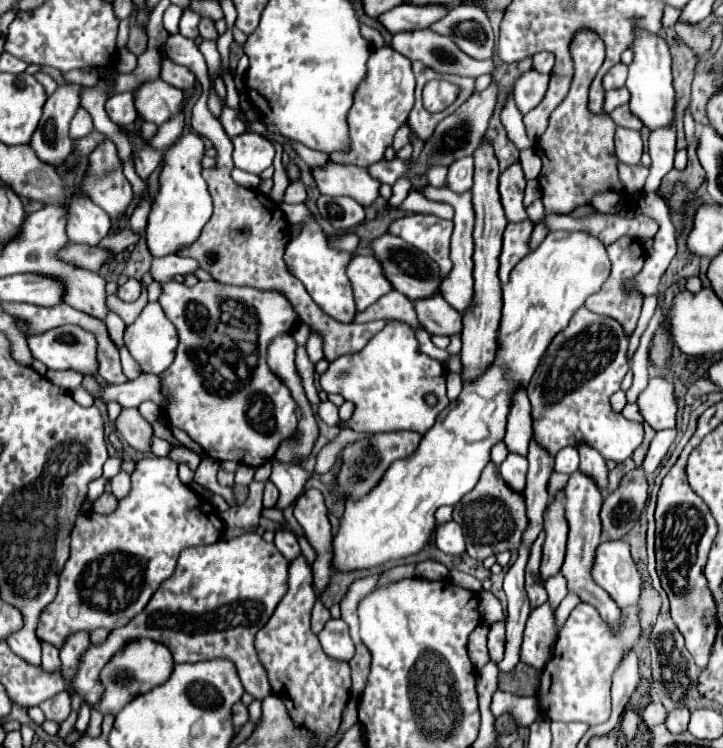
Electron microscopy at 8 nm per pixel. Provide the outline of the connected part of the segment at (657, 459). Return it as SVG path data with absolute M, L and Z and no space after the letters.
M675 429L659 431L659 433L655 435L655 439L651 441L651 447L649 447L649 451L647 451L647 457L645 457L643 465L641 465L647 475L651 475L651 473L661 465L661 461L663 461L663 457L667 455L667 449L669 449L669 445L673 443L675 435L677 435Z

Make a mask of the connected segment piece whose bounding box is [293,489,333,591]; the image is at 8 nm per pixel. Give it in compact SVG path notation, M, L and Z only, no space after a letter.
M319 489L303 491L295 501L295 519L305 529L307 541L317 551L317 561L313 563L313 579L319 591L329 583L329 561L331 561L331 523L327 517L327 507L323 493Z

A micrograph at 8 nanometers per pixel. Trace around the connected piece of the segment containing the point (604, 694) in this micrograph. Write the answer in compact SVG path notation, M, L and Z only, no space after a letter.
M579 603L559 631L553 657L541 673L537 697L543 715L553 721L581 721L587 725L599 725L607 721L607 717L611 715L611 673L619 663L619 657L623 657L623 653L627 651L623 643L633 641L635 647L637 637L639 625L635 615L633 629L621 631L617 637L613 637L607 629L607 623L599 615L595 615L595 609L585 603Z

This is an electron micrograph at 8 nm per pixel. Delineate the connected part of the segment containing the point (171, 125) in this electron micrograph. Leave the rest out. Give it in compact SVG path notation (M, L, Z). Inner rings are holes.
M181 113L181 115L173 117L171 121L167 121L167 123L163 123L163 125L159 127L157 135L151 139L153 147L157 147L157 149L167 149L175 139L179 139L179 135L183 133L183 129L185 129L185 115Z

